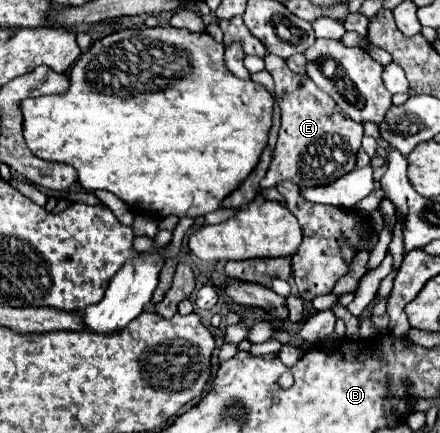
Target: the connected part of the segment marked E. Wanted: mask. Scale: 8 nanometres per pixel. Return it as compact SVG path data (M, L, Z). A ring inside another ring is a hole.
M266 54L264 62L266 70L274 78L274 92L276 102L282 110L282 122L272 164L260 186L272 188L274 184L284 180L290 180L300 188L324 186L354 170L356 154L362 146L364 136L362 124L346 118L336 106L336 102L326 92L322 92L308 76L296 76L294 72L290 72L286 60L274 54Z

